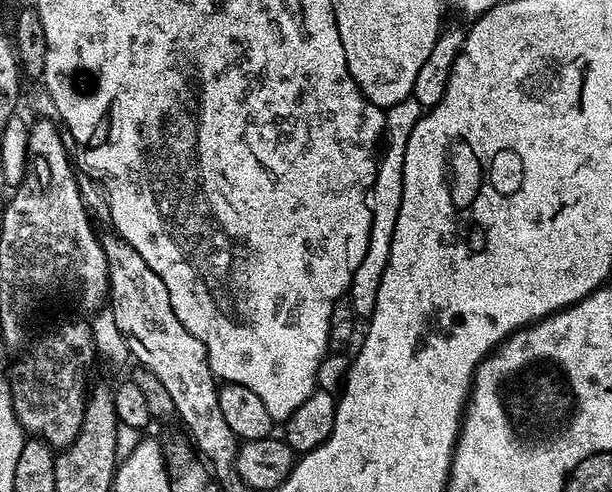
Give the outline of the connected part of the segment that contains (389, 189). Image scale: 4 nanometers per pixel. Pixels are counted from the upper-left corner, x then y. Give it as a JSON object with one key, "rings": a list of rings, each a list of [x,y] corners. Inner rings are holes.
{"rings":[[[411,96],[399,100],[399,104],[385,110],[384,150],[377,164],[377,175],[373,181],[369,200],[371,212],[369,243],[367,252],[363,252],[363,264],[355,268],[355,276],[347,291],[347,295],[354,304],[354,312],[361,320],[372,318],[375,312],[375,296],[379,296],[379,284],[383,280],[383,272],[387,272],[387,264],[391,256],[391,240],[395,236],[395,220],[399,220],[399,204],[403,204],[403,156],[407,148],[407,140],[411,136],[411,128],[415,128],[422,113],[423,108],[419,100]]]}

